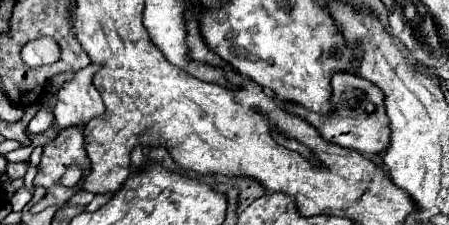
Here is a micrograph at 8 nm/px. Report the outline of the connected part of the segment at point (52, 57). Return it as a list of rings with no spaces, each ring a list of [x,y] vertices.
[[[40,37],[36,41],[26,43],[20,49],[22,61],[26,61],[29,67],[49,65],[56,62],[60,57],[60,45],[54,39]]]

